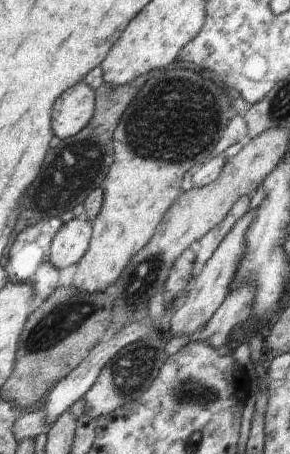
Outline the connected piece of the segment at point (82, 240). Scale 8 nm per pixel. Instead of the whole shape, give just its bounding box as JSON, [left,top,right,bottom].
[50,217,92,271]

